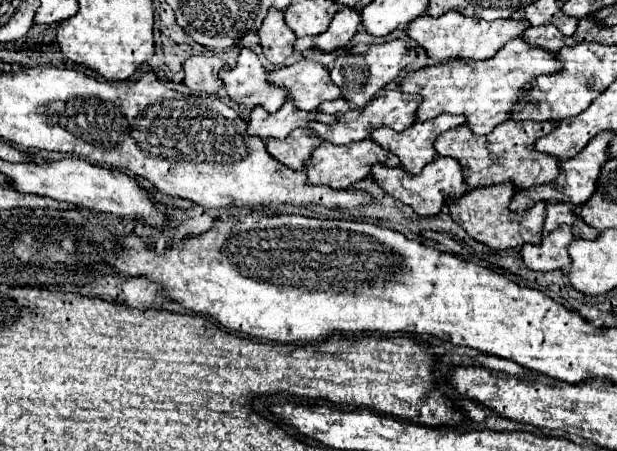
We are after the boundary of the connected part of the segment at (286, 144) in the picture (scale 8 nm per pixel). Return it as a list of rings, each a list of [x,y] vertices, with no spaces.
[[[300,127],[288,135],[288,139],[266,139],[268,151],[280,163],[292,169],[304,169],[312,151],[322,143],[322,139],[308,127]]]

